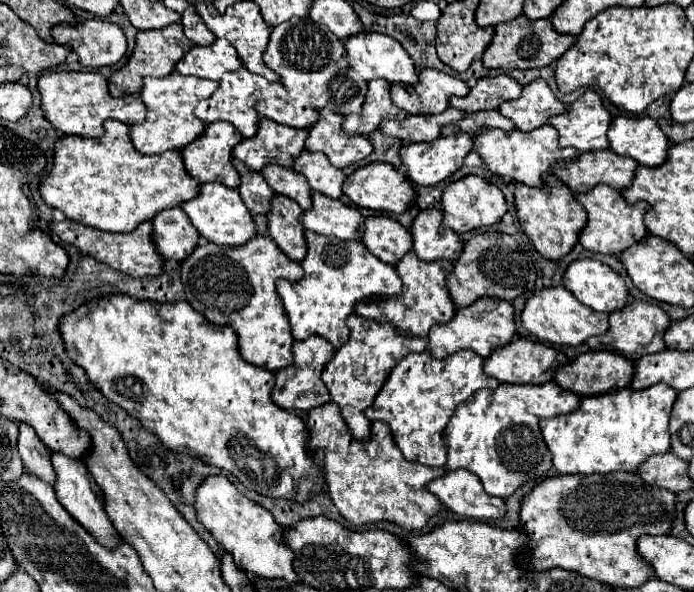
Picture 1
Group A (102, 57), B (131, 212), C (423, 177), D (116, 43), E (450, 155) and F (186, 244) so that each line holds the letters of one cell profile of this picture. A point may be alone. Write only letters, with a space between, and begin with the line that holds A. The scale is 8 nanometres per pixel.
A D
B
C E
F

